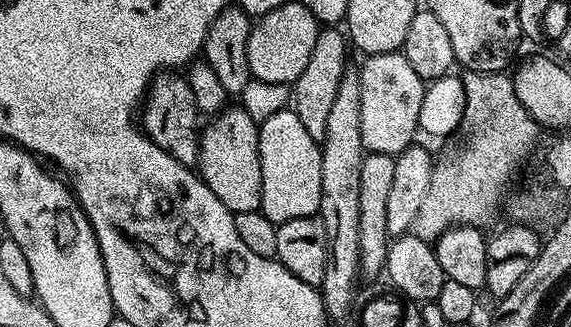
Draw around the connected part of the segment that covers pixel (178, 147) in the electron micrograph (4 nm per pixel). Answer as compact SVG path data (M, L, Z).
M163 73L150 84L150 90L146 93L144 106L140 111L140 126L164 153L168 153L176 161L180 161L185 167L193 168L198 162L200 153L200 112L196 105L196 97L190 88L189 78L182 79L178 73Z

